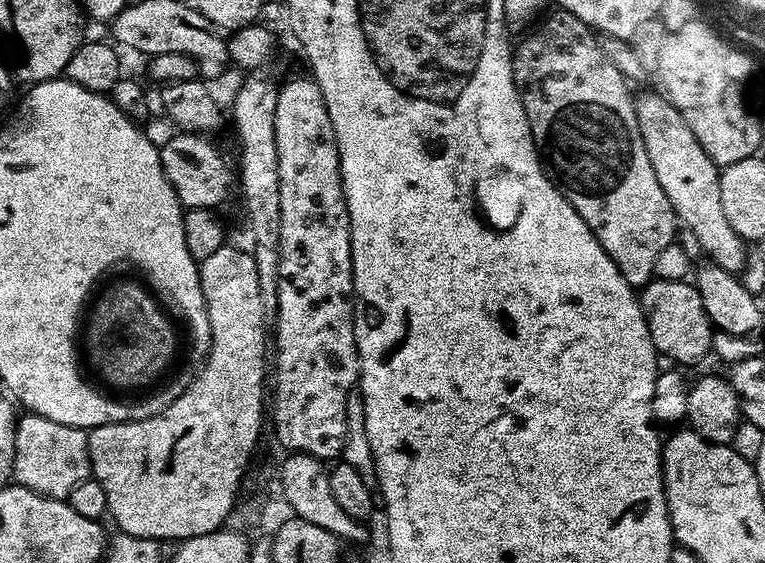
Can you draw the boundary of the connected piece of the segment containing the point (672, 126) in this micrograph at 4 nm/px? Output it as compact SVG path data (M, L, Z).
M644 92L641 96L639 93L635 97L635 102L638 130L642 134L642 142L646 146L646 155L650 158L650 166L654 166L654 174L658 177L658 186L662 186L666 198L670 198L670 206L674 210L677 221L683 227L689 228L694 234L694 238L698 238L701 253L711 263L722 266L722 270L737 274L743 273L746 241L736 233L734 226L730 226L725 212L722 211L721 169L710 158L710 154L706 154L702 142L698 142L698 138L694 138L686 118L682 118L682 114L672 105L667 95L657 92Z

